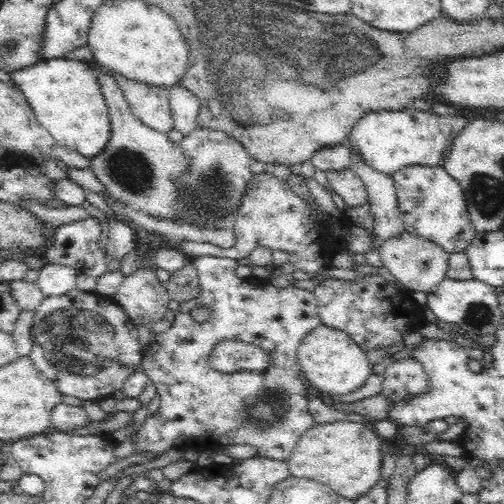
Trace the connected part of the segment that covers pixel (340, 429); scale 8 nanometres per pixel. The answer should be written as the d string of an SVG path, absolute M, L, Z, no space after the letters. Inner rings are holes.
M341 420L314 424L302 434L288 458L287 466L291 476L326 484L336 495L352 501L368 494L381 480L382 438L367 423Z

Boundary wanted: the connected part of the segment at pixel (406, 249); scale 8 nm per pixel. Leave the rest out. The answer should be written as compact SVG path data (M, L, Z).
M406 231L401 235L400 238L384 242L378 249L383 266L386 266L410 292L426 293L432 286L442 282L448 268L448 253L440 246L408 234Z

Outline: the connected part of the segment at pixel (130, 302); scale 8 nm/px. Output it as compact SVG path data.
M142 268L126 275L118 290L114 292L111 299L126 313L128 320L136 327L136 339L144 346L152 339L152 324L170 316L168 308L169 297L166 284L158 281L153 268Z

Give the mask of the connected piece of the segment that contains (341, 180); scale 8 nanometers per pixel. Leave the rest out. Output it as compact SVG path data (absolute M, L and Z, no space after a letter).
M351 169L325 171L326 178L336 194L342 196L347 206L358 206L368 199L363 180Z

